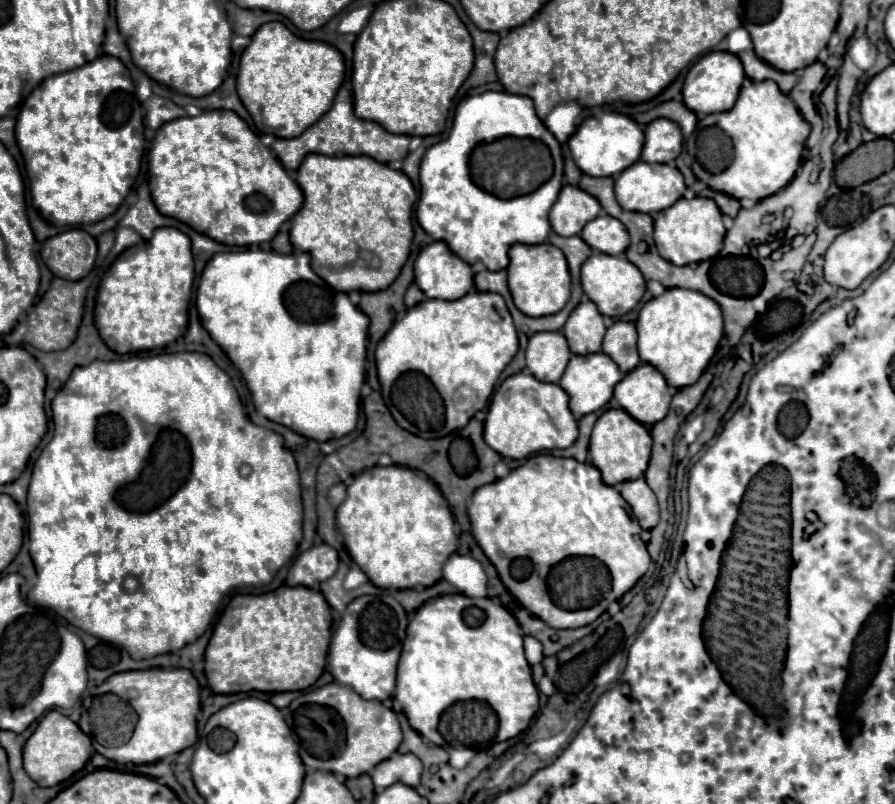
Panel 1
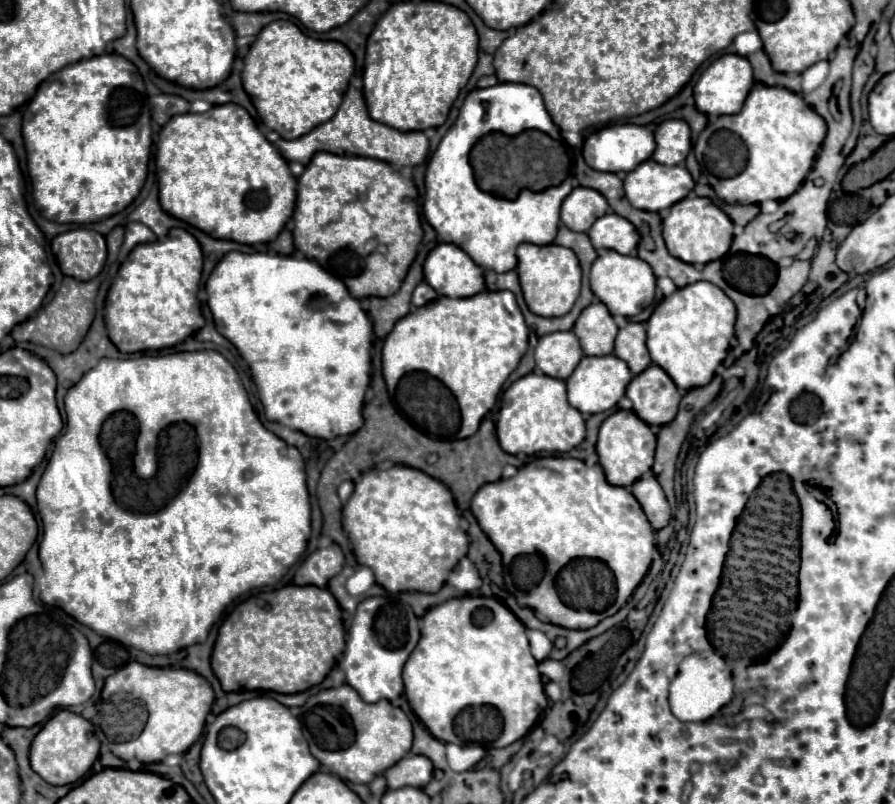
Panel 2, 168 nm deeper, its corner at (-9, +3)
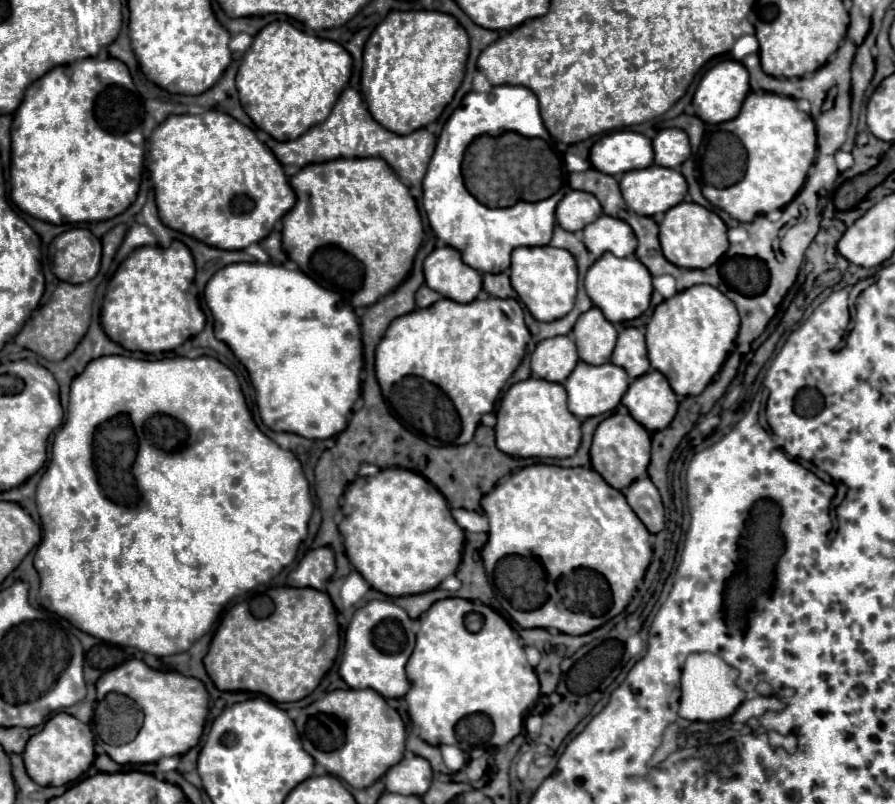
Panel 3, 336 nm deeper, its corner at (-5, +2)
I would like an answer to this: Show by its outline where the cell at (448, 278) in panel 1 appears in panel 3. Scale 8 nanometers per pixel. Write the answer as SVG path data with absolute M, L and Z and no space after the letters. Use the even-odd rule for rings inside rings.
M450 246L434 248L424 260L426 284L454 302L472 302L482 292L482 274L464 264L462 252Z

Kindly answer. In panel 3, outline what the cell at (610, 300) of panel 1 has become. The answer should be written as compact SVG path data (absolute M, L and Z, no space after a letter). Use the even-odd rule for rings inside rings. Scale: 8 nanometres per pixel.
M606 252L602 258L598 258L590 266L590 270L584 278L584 286L586 286L586 292L588 292L590 300L594 302L594 306L598 306L610 322L624 322L624 320L638 318L650 306L652 276L650 276L648 268L634 256L618 258L610 252Z

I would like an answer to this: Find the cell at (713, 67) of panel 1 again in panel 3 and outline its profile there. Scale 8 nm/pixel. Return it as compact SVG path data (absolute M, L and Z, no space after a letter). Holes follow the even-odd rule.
M722 60L718 64L714 64L702 76L702 80L700 80L700 84L698 84L696 92L694 92L694 98L692 98L692 106L696 110L696 116L702 118L704 122L710 122L710 124L726 122L730 118L738 116L738 110L740 110L748 90L750 90L748 70L736 60Z

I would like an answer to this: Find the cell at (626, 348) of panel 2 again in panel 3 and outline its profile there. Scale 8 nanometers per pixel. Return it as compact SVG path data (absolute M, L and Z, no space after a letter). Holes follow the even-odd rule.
M634 326L624 328L618 334L618 342L610 360L616 366L622 366L630 378L638 378L646 374L646 370L650 370L650 362L646 356L644 334Z

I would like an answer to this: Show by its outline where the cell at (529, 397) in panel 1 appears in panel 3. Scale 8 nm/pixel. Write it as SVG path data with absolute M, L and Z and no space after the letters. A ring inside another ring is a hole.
M534 376L516 382L504 392L496 416L496 446L504 454L520 458L568 458L580 446L580 420L566 406L566 390L562 384Z

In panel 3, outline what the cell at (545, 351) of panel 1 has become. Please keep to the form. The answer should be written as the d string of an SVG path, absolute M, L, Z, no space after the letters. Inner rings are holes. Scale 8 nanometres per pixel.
M554 336L536 344L532 352L532 376L564 382L578 362L576 344L570 336Z

